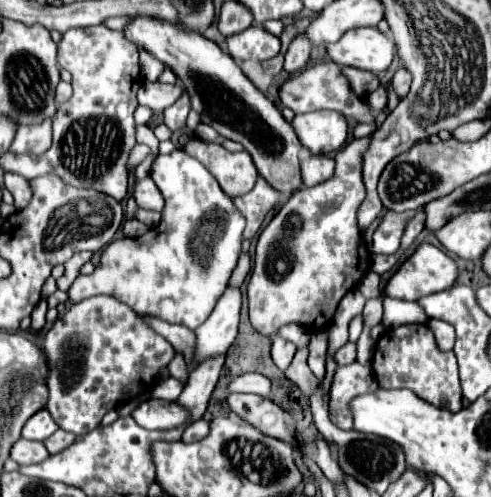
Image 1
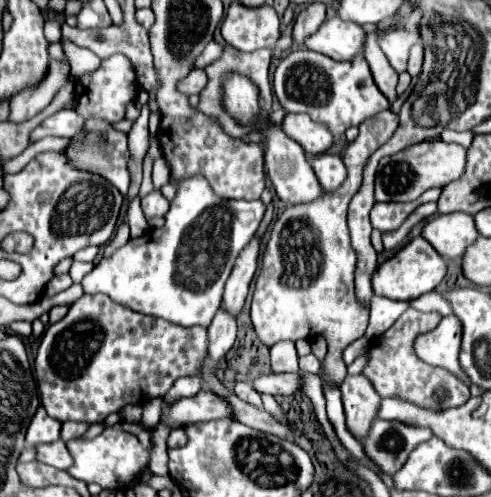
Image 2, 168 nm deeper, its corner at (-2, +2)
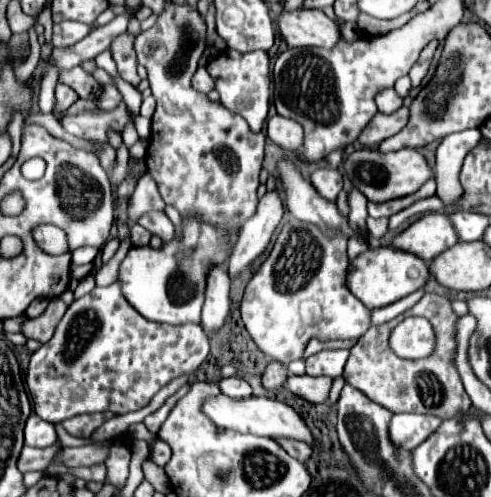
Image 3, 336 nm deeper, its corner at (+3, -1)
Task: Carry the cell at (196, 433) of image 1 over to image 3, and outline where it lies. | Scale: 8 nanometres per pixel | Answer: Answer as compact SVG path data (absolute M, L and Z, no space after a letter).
M157 442L155 446L153 446L153 462L157 464L157 466L165 466L167 462L169 462L169 458L171 458L171 448L165 444L165 442Z

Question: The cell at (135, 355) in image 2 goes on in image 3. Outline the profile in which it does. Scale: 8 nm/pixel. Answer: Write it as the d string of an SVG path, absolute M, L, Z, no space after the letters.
M115 282L105 288L93 288L67 308L53 338L33 352L27 386L37 416L51 424L105 410L125 414L147 406L171 380L183 374L191 376L207 354L207 334L201 326L171 326L139 316L127 306L119 292L119 282Z

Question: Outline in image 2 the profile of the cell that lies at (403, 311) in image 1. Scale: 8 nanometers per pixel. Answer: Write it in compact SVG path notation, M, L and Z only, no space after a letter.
M430 291L430 293L420 295L410 305L414 309L418 309L418 311L438 311L442 315L450 315L452 313L452 307L448 305L448 301L444 301L444 297L440 293L436 293L436 291Z

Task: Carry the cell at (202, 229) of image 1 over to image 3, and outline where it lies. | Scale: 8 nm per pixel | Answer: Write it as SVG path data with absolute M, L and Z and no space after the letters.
M195 214L183 216L181 224L181 234L175 232L171 242L163 242L161 248L133 246L119 266L117 282L121 284L125 300L153 322L199 324L209 270L227 262L239 238L239 228L227 230L225 226L211 226Z

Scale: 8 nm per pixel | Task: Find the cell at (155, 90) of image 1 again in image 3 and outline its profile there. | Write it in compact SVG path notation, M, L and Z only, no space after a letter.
M197 68L197 72L195 72L195 76L193 76L193 88L197 90L197 92L201 92L201 94L207 94L207 92L211 92L213 90L213 80L211 80L211 76L205 72L205 68Z

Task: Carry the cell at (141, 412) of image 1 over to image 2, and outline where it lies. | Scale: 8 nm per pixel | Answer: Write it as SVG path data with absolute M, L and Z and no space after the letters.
M200 391L194 397L180 399L174 405L162 407L162 421L174 429L186 423L212 421L212 419L234 419L234 409L222 397L212 391Z

